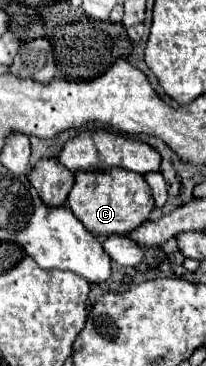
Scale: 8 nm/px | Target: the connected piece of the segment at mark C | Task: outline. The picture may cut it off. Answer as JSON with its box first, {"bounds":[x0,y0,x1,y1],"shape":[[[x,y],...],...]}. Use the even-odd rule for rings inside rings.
{"bounds":[67,169,153,235],"shape":[[[125,169],[111,171],[95,171],[95,173],[79,173],[75,175],[75,185],[69,193],[67,205],[73,215],[85,225],[85,229],[93,235],[125,235],[137,229],[143,221],[149,219],[153,211],[151,189],[145,179],[137,173],[129,173]]]}

